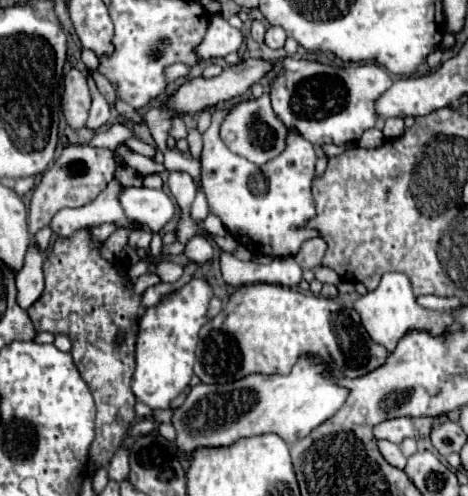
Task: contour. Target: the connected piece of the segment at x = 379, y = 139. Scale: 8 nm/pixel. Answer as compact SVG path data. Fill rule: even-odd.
M377 126L377 128L367 130L357 144L359 144L361 148L379 148L379 146L383 146L383 142L385 142L385 136L383 136L381 128Z

